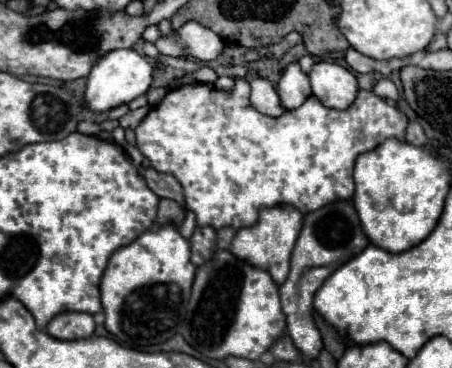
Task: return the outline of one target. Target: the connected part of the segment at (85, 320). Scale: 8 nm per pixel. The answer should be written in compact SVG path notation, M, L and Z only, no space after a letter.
M62 312L48 322L46 332L60 340L90 338L94 334L94 318L86 312Z

